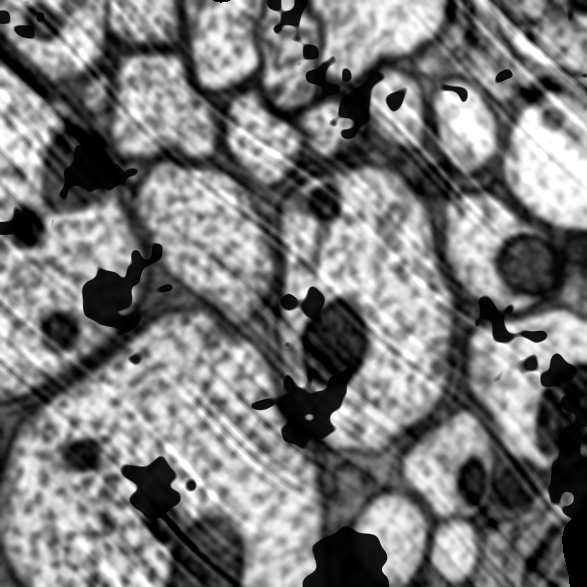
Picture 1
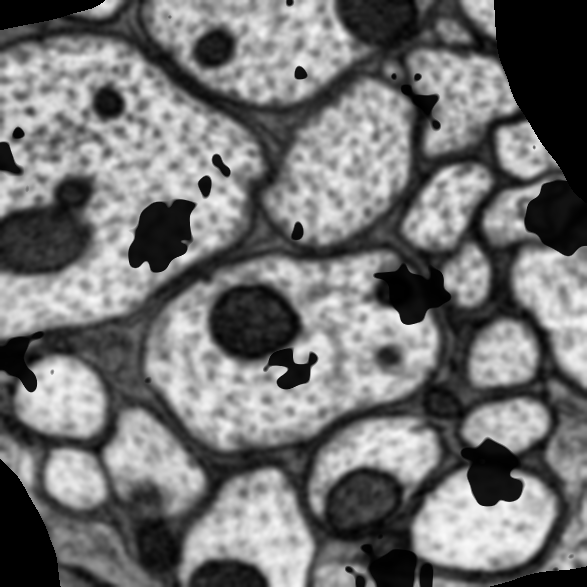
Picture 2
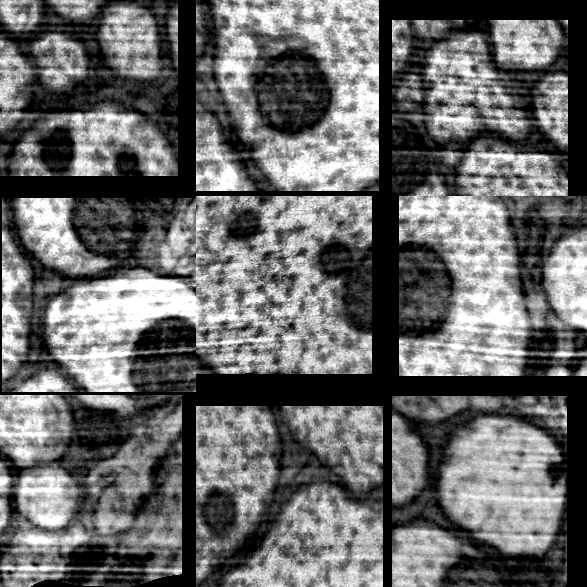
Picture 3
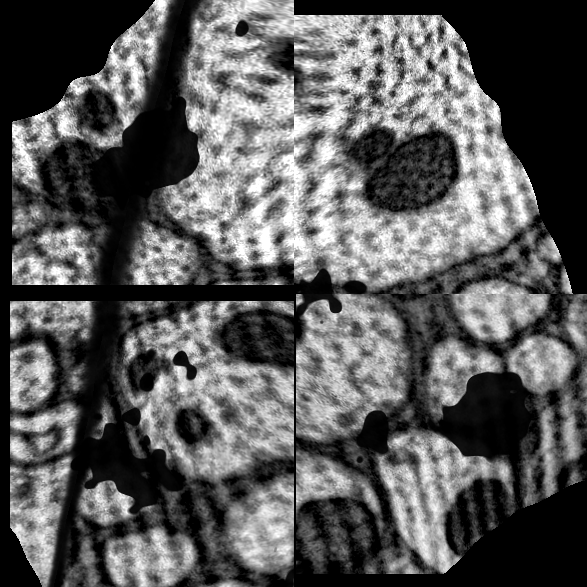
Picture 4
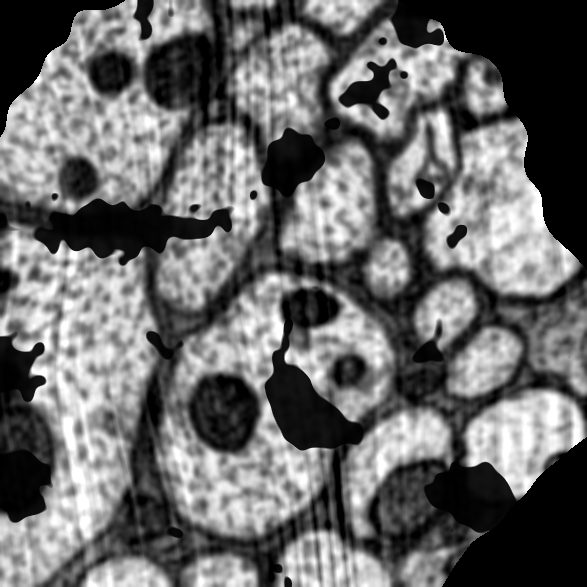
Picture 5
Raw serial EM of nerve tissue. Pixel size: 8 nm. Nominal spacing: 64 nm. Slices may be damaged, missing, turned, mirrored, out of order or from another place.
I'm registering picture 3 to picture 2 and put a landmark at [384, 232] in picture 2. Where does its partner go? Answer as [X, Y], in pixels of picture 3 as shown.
[0, 150]

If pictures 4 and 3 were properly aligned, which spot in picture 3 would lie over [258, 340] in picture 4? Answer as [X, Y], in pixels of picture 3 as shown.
[293, 84]

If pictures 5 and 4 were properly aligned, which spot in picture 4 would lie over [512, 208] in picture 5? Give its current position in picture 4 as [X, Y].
[25, 524]

